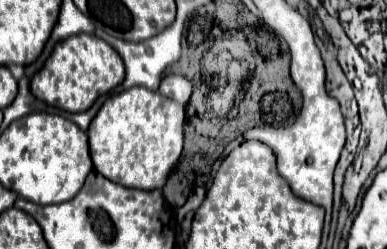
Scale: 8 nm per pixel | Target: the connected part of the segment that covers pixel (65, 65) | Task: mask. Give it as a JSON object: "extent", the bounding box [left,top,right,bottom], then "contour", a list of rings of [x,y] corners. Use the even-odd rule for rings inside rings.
{"extent":[31,34,123,112],"contour":[[[79,34],[59,42],[43,68],[31,78],[31,94],[67,112],[85,112],[99,96],[123,82],[123,60],[95,34]]]}

